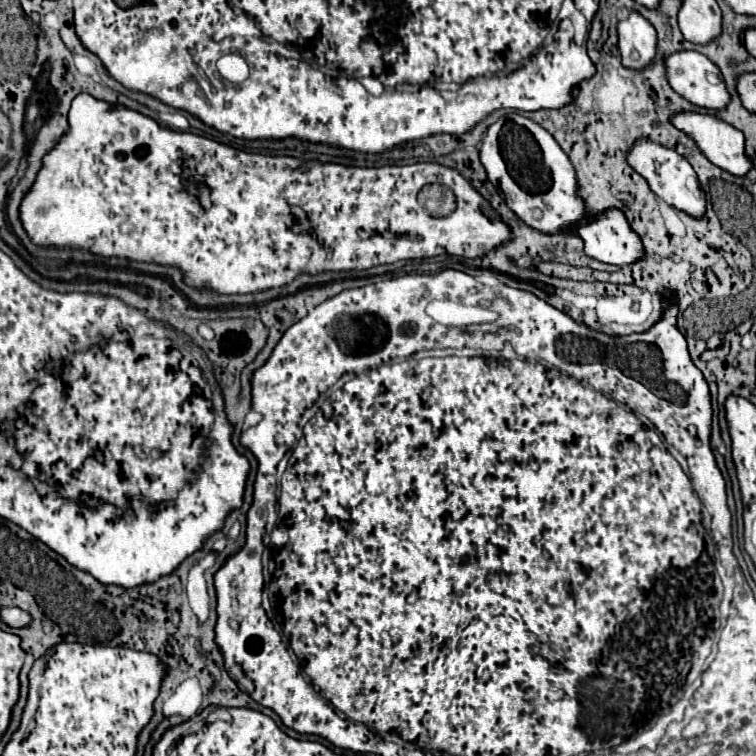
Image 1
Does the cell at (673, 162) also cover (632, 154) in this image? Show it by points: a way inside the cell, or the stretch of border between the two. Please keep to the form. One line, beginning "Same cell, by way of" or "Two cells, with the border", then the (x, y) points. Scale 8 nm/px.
Same cell, by way of (673, 156)

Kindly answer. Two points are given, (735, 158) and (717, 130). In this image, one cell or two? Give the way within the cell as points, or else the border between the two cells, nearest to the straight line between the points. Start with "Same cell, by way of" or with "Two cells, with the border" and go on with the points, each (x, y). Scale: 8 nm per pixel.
Same cell, by way of (723, 161)

